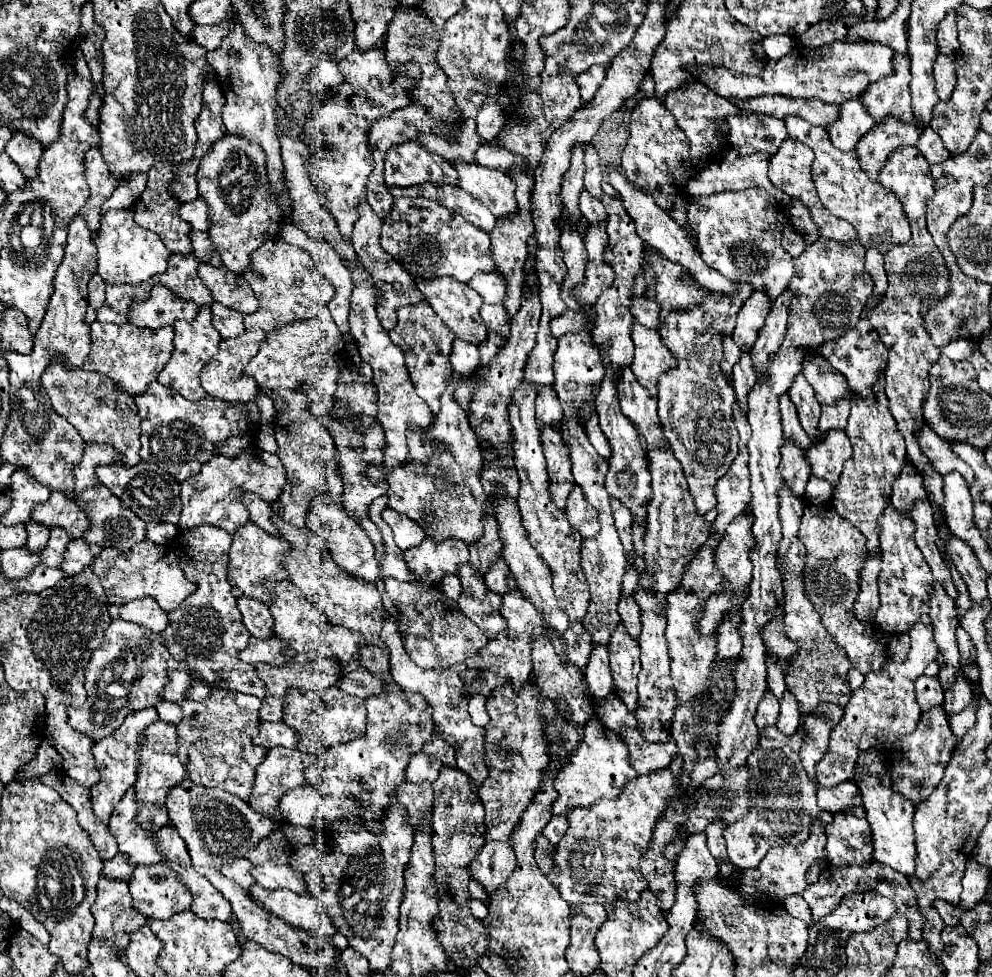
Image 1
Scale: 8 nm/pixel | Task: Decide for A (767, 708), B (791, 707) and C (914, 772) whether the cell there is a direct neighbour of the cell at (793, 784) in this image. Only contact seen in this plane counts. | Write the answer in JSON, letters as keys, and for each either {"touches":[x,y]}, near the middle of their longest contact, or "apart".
{"A":{"touches":[766,727]},"B":{"touches":[788,734]},"C":"apart"}

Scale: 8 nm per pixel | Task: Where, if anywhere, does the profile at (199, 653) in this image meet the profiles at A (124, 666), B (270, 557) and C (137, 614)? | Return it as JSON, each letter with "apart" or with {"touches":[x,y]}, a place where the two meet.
{"A":{"touches":[172,655]},"B":{"touches":[228,563]},"C":{"touches":[168,623]}}

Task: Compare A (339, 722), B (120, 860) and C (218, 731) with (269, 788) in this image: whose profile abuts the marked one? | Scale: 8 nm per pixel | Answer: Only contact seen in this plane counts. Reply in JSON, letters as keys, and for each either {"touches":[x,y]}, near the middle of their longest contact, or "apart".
{"A":{"touches":[306,752]},"B":"apart","C":{"touches":[255,775]}}

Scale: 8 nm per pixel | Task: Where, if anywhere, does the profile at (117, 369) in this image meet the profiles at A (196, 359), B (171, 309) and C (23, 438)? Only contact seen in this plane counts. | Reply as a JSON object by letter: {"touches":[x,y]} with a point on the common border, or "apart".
{"A":{"touches":[172,352]},"B":{"touches":[150,327]},"C":{"touches":[90,345]}}

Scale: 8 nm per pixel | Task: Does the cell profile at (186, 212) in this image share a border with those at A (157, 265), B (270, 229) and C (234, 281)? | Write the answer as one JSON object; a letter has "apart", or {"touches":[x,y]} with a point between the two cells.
{"A":"apart","B":{"touches":[208,210]},"C":"apart"}

